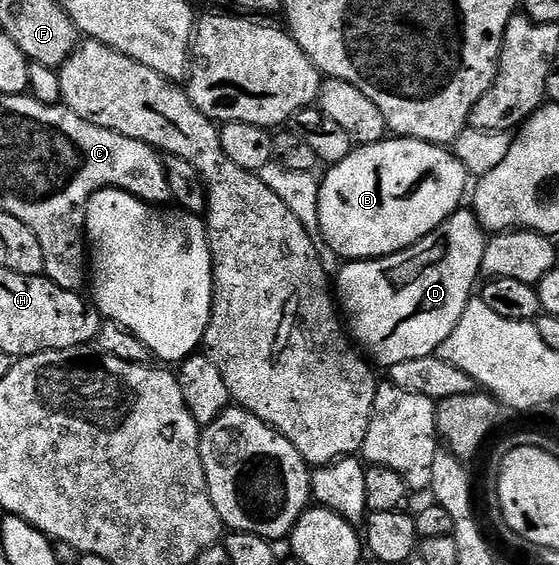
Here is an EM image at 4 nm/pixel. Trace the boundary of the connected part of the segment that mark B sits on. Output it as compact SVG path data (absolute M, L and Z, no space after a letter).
M385 138L377 142L377 144L366 144L357 147L345 160L331 165L327 171L328 173L322 176L320 180L318 222L322 226L322 234L324 235L325 242L330 246L330 250L337 257L341 256L341 261L344 262L351 262L354 260L377 260L379 256L389 256L390 254L401 252L410 246L414 246L422 238L429 236L438 226L442 226L442 222L446 222L446 218L450 218L455 212L461 211L463 204L460 203L462 203L463 200L465 203L466 193L470 188L470 173L464 169L464 163L457 158L455 151L438 144L427 144L425 140Z

